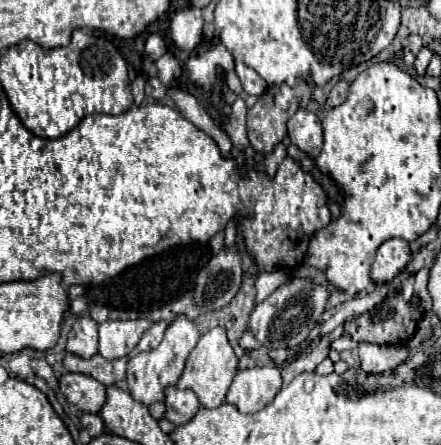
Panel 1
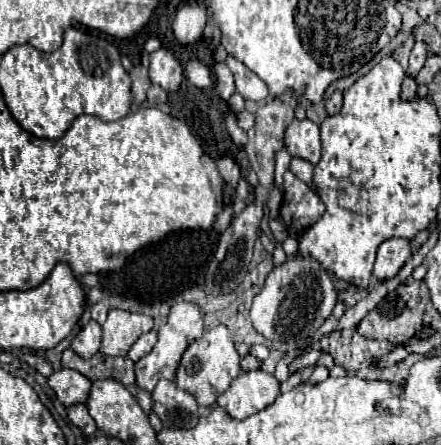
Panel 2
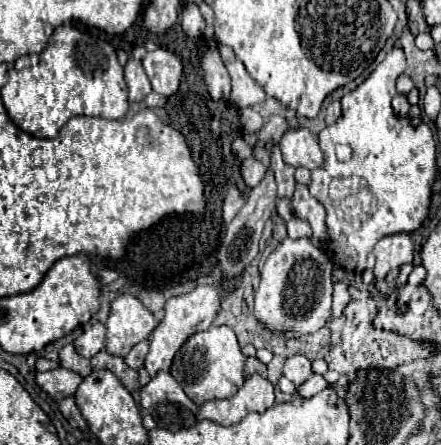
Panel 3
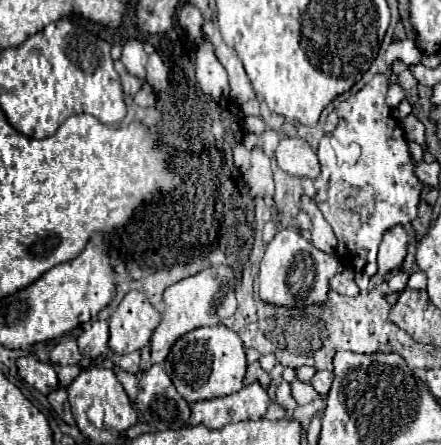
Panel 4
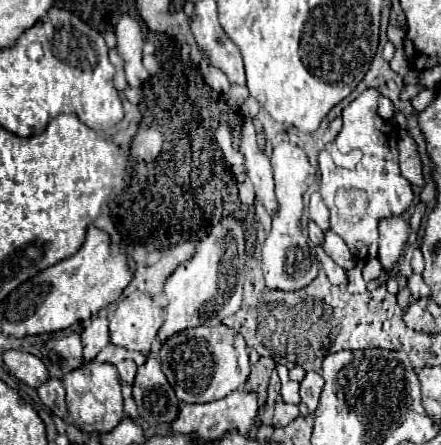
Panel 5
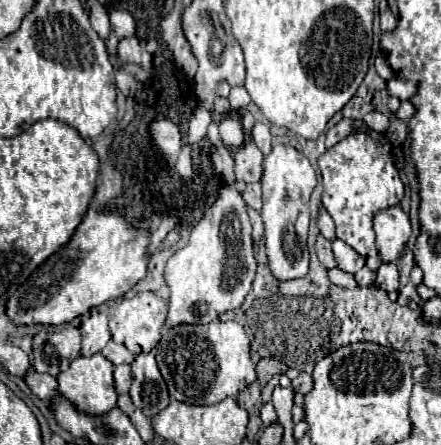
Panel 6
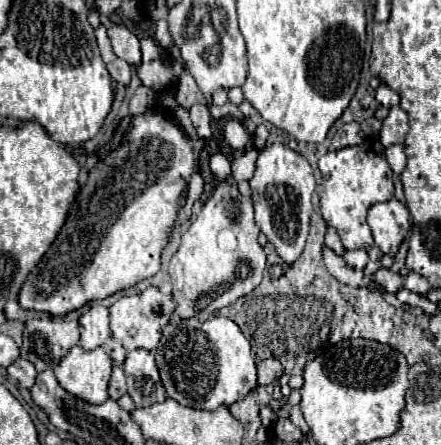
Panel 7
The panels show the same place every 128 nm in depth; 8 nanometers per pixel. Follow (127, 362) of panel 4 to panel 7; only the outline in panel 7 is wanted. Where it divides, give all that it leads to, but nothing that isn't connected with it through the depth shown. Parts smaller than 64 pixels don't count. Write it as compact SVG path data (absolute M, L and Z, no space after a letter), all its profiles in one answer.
M114 366L112 378L110 378L110 386L108 386L108 396L112 400L118 400L124 394L126 394L126 376L124 376L120 366Z

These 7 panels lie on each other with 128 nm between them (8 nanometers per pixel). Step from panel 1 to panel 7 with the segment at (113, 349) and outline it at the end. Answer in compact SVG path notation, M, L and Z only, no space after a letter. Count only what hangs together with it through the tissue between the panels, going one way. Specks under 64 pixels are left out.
M150 286L134 296L122 296L110 306L110 330L116 340L122 342L126 350L146 348L152 350L158 346L162 338L162 328L170 322L172 312L176 310L176 302L172 294L162 294L158 288Z

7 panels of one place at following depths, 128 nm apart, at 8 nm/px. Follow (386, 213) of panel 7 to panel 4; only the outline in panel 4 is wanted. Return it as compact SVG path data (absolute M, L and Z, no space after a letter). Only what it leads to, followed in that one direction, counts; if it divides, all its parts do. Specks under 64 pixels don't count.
M394 226L384 232L380 252L378 252L378 274L388 274L390 270L398 268L406 256L408 248L408 234L404 226Z

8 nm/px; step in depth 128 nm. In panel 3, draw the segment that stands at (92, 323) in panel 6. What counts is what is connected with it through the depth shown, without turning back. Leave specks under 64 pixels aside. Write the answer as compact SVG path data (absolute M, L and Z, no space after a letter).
M94 322L90 324L76 340L74 340L74 346L76 346L76 352L80 352L80 356L84 358L92 358L96 352L100 352L106 344L106 326L100 324L100 322Z

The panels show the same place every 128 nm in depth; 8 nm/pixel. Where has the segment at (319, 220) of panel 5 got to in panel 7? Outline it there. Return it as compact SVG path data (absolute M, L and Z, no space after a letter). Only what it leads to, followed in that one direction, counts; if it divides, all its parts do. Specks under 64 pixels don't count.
M330 228L330 230L326 232L326 246L328 246L334 254L338 254L338 256L342 256L342 254L344 254L344 246L342 246L340 236L336 234L336 230L334 230L334 228Z

